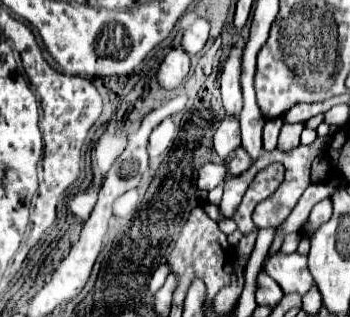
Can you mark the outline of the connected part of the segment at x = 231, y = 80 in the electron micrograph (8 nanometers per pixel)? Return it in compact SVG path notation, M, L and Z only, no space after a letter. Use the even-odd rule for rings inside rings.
M231 53L223 71L221 71L221 95L223 105L229 115L239 115L243 99L241 99L241 55Z

